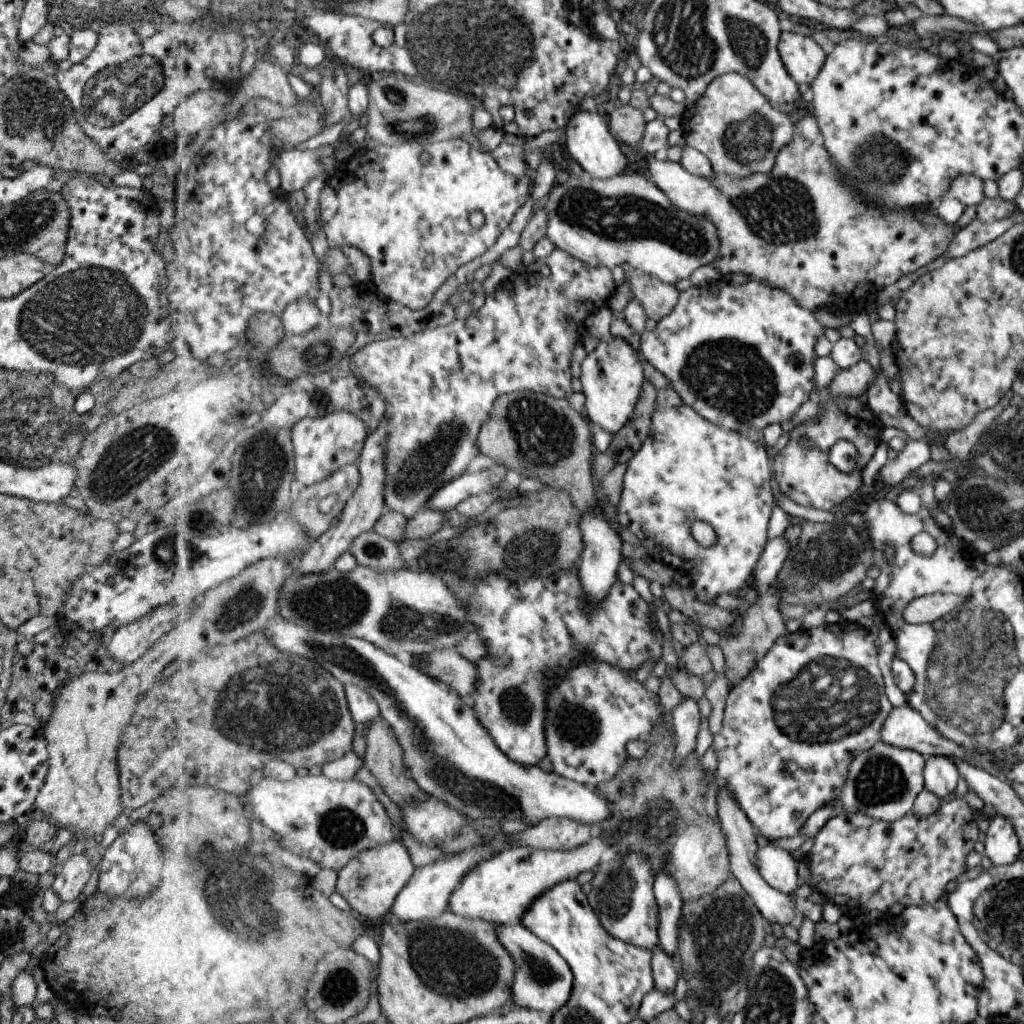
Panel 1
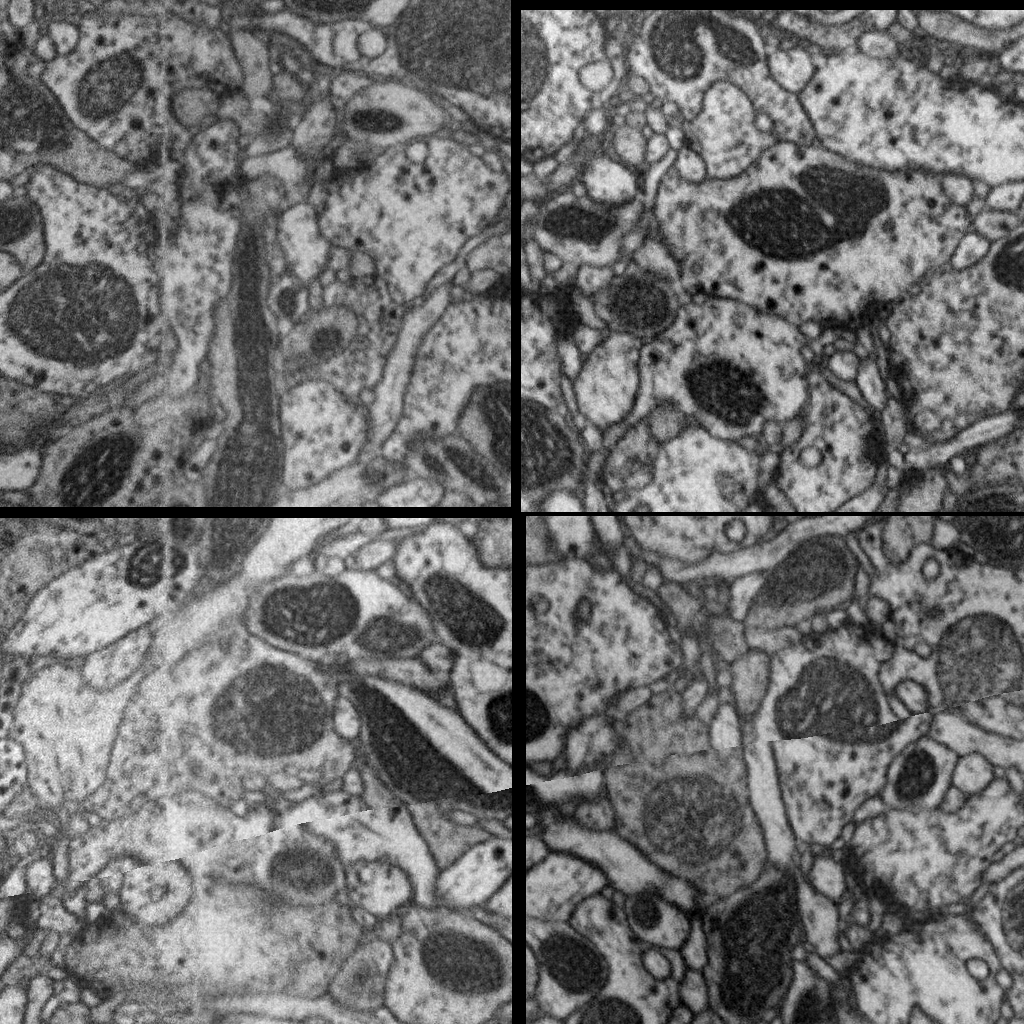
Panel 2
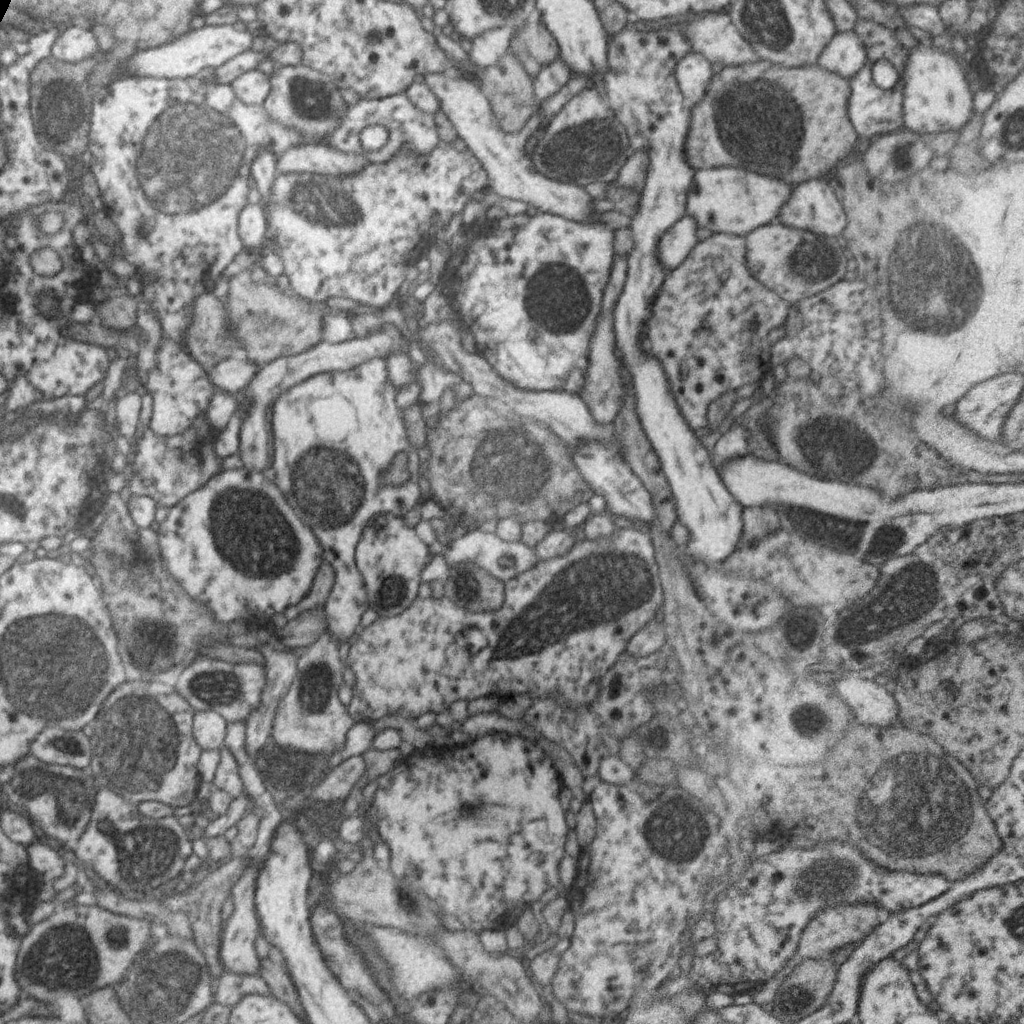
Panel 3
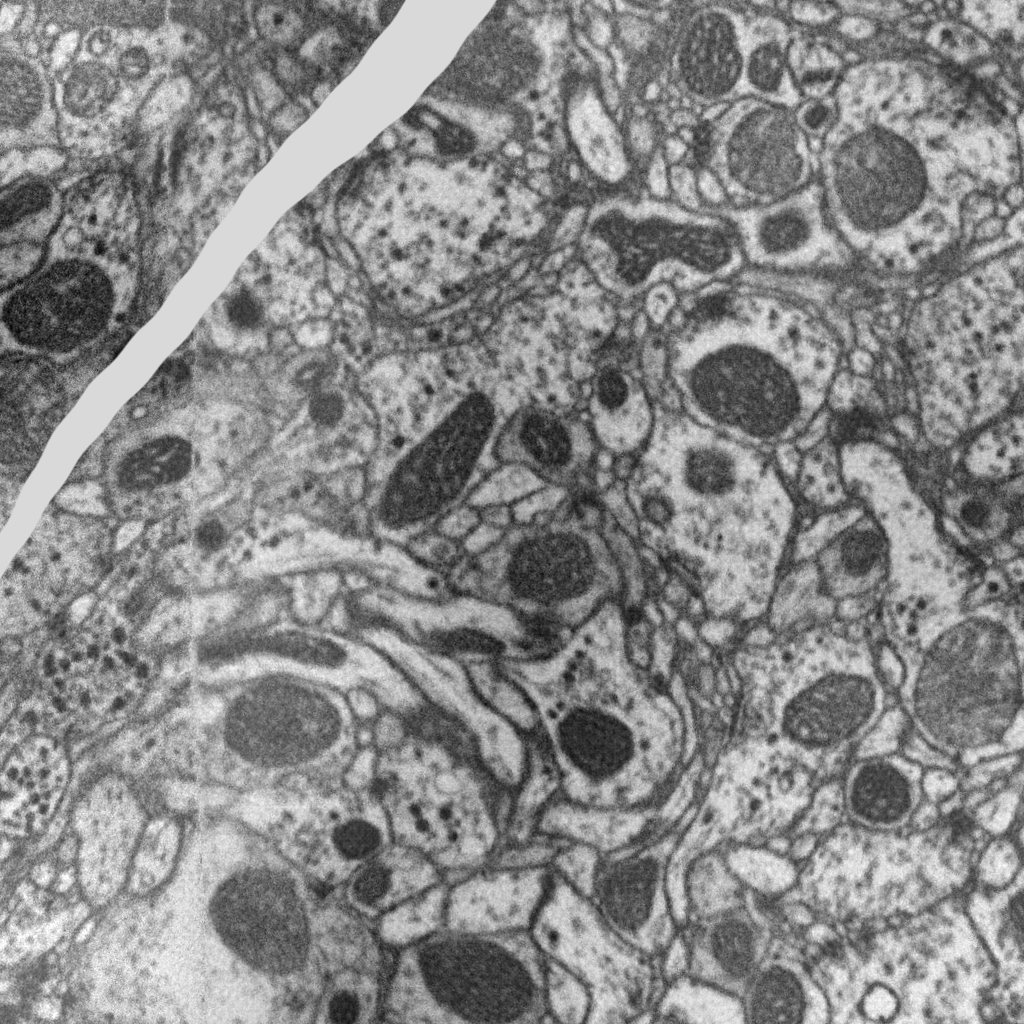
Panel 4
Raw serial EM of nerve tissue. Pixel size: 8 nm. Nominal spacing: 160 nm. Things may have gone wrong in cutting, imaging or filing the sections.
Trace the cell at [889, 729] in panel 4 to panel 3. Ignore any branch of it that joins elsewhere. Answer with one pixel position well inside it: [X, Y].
[306, 156]

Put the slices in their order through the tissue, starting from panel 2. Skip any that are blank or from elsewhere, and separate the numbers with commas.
2, 1, 4, 3

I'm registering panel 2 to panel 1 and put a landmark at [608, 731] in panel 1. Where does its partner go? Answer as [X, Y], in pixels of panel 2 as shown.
[606, 738]

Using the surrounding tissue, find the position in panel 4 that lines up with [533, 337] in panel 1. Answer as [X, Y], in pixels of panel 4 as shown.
[547, 348]

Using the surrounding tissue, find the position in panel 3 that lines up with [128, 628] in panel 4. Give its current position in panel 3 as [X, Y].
[913, 587]

